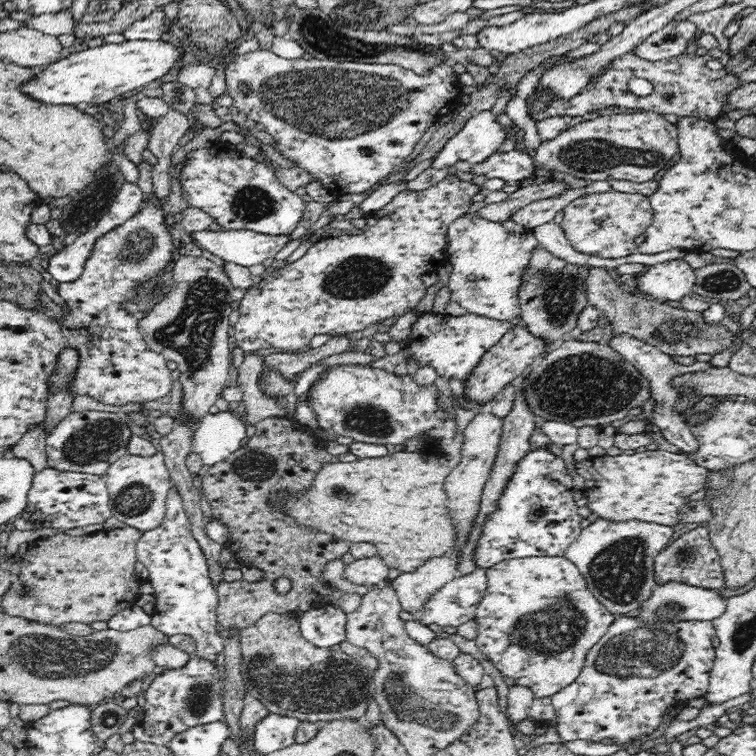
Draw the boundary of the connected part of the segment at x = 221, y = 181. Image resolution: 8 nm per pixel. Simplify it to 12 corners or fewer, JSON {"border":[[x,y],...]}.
{"border":[[191,150],[184,199],[222,230],[289,235],[305,203],[265,163]]}

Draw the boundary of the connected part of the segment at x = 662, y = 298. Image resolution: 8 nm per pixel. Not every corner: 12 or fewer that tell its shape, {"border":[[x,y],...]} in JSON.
{"border":[[679,258],[648,268],[635,288],[666,303],[692,295],[695,270]]}

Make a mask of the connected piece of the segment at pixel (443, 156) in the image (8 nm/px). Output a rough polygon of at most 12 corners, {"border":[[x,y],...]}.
{"border":[[491,111],[471,116],[431,167],[492,156],[506,132]]}

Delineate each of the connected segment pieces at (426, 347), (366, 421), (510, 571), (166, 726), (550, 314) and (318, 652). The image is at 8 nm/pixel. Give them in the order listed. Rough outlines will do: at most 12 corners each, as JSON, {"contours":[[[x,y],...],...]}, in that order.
{"contours":[[[467,313],[418,314],[409,356],[466,377],[513,325]],[[334,365],[309,389],[318,428],[386,446],[454,438],[435,384]],[[567,558],[486,569],[475,643],[551,697],[616,616]],[[192,652],[145,691],[131,733],[167,746],[224,718],[215,662]],[[538,246],[522,271],[522,324],[547,344],[589,305],[588,268]],[[298,619],[241,629],[245,688],[270,713],[363,720],[374,672]]]}

